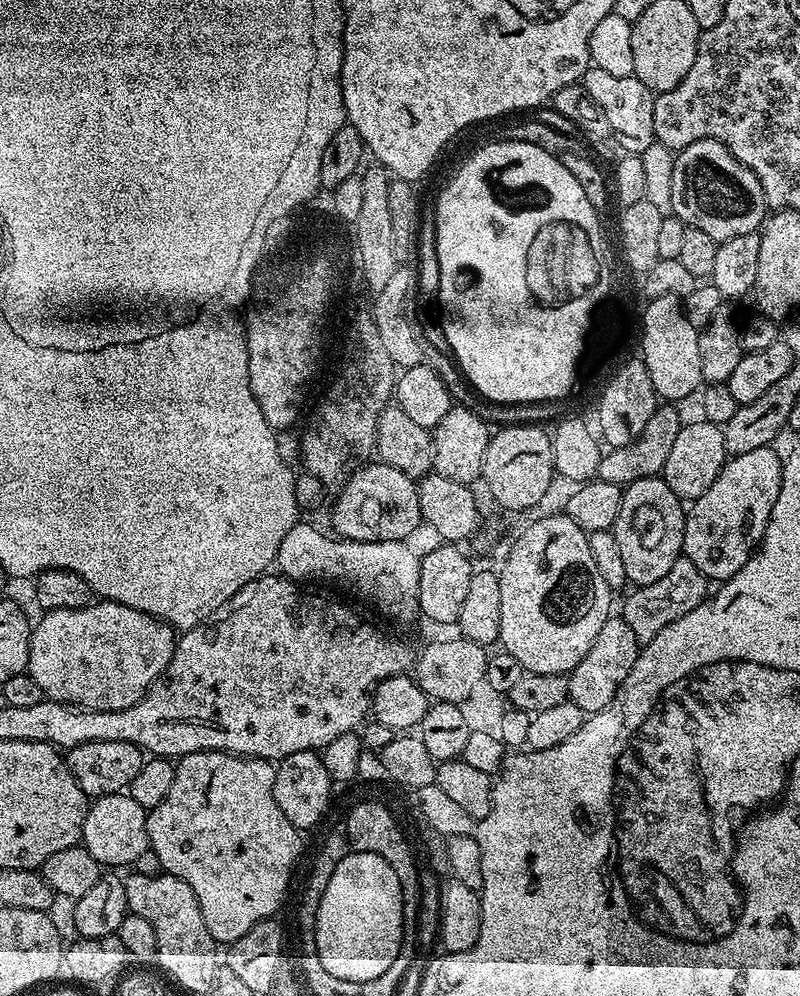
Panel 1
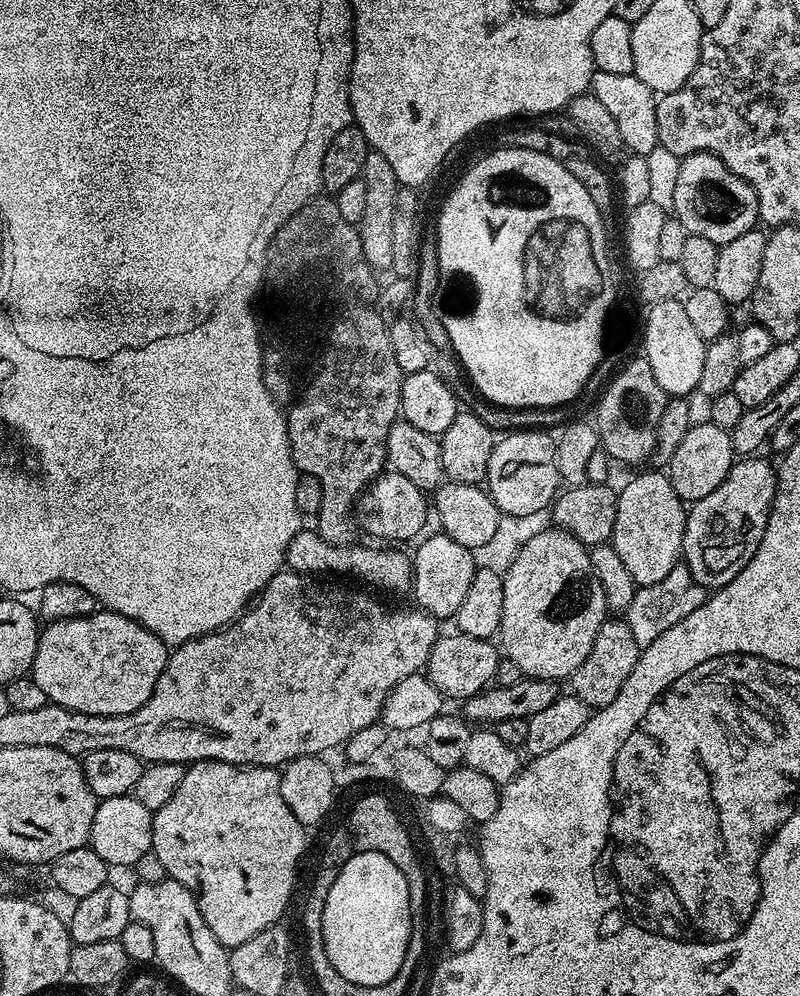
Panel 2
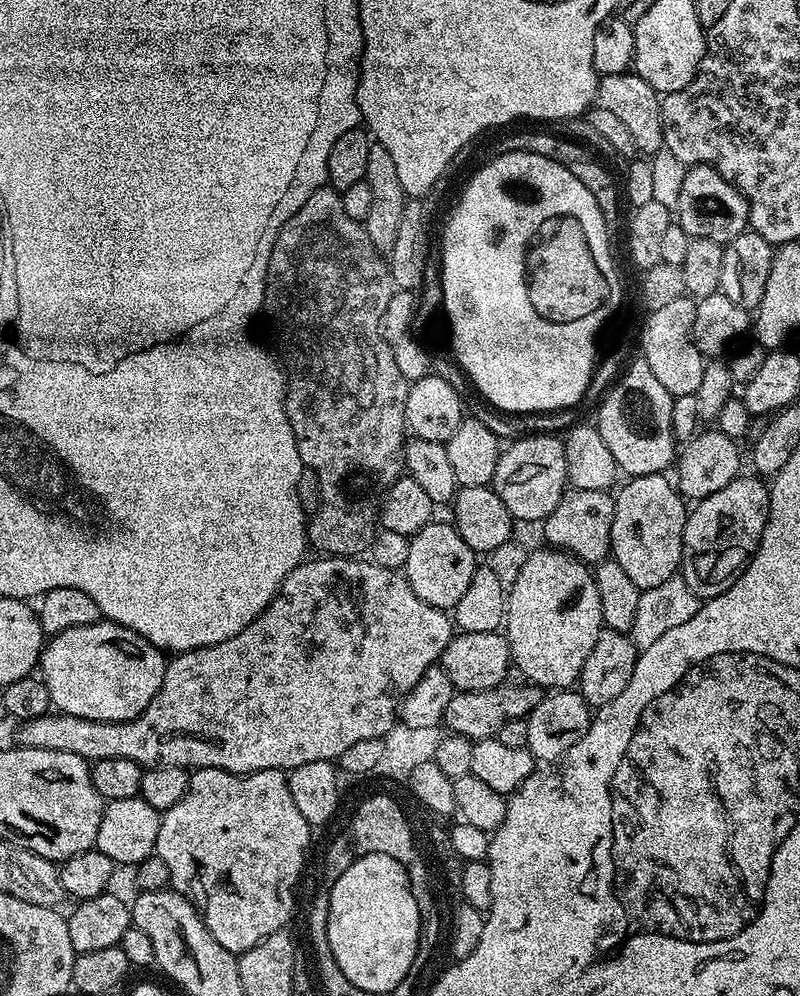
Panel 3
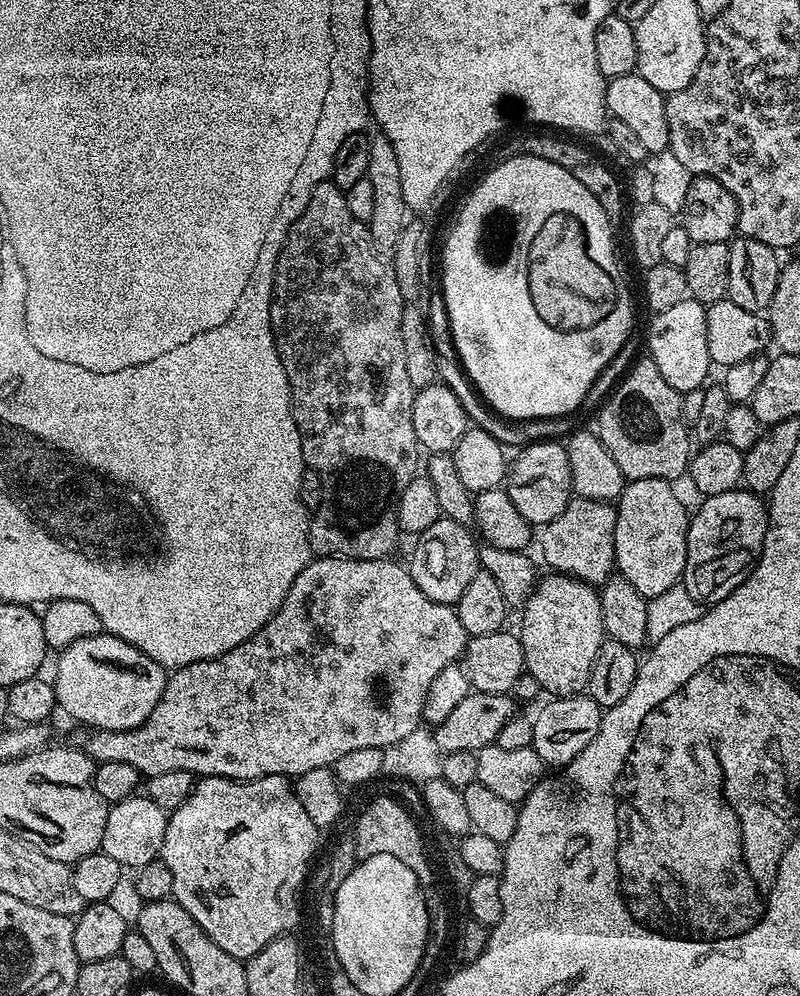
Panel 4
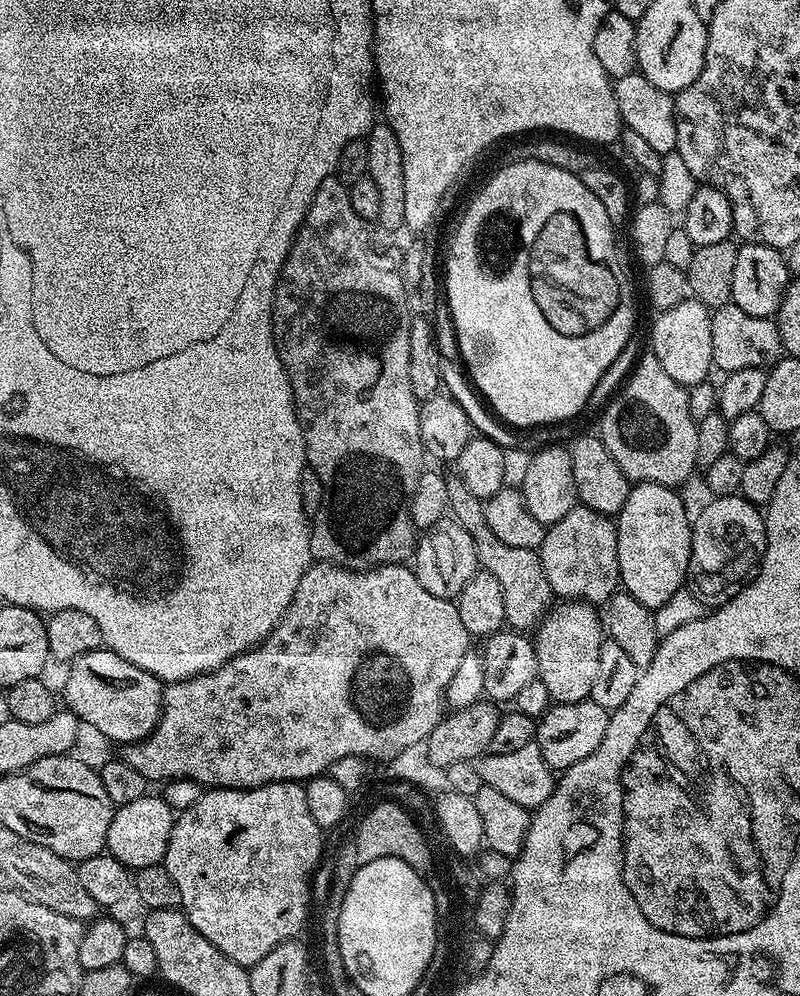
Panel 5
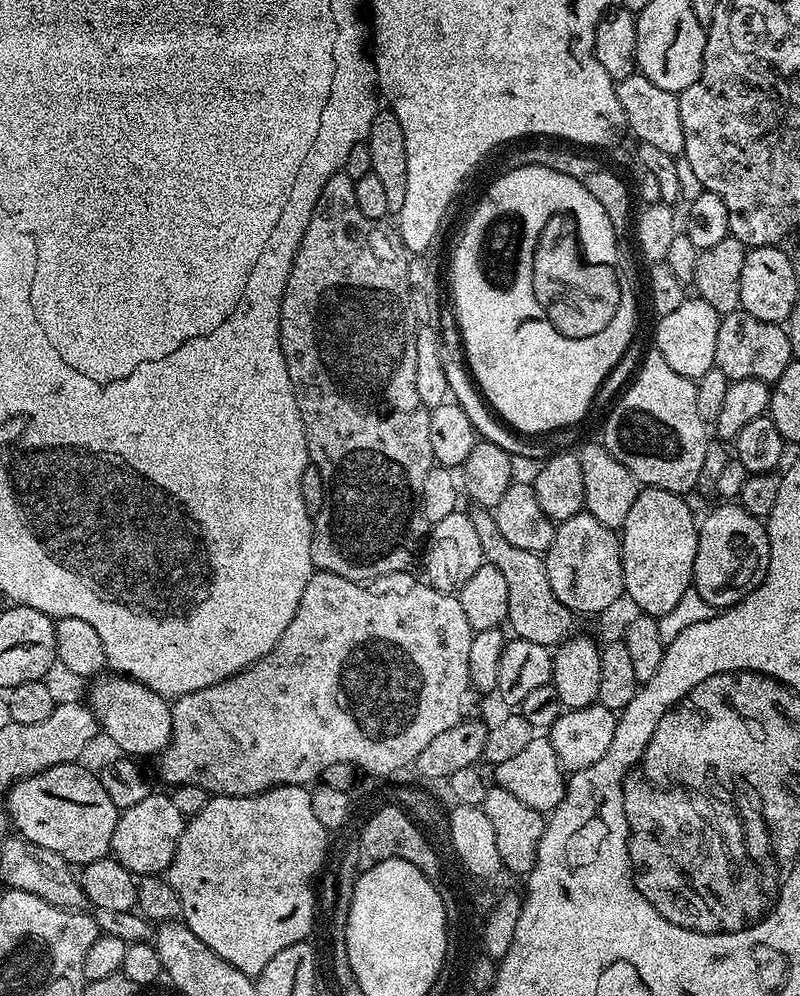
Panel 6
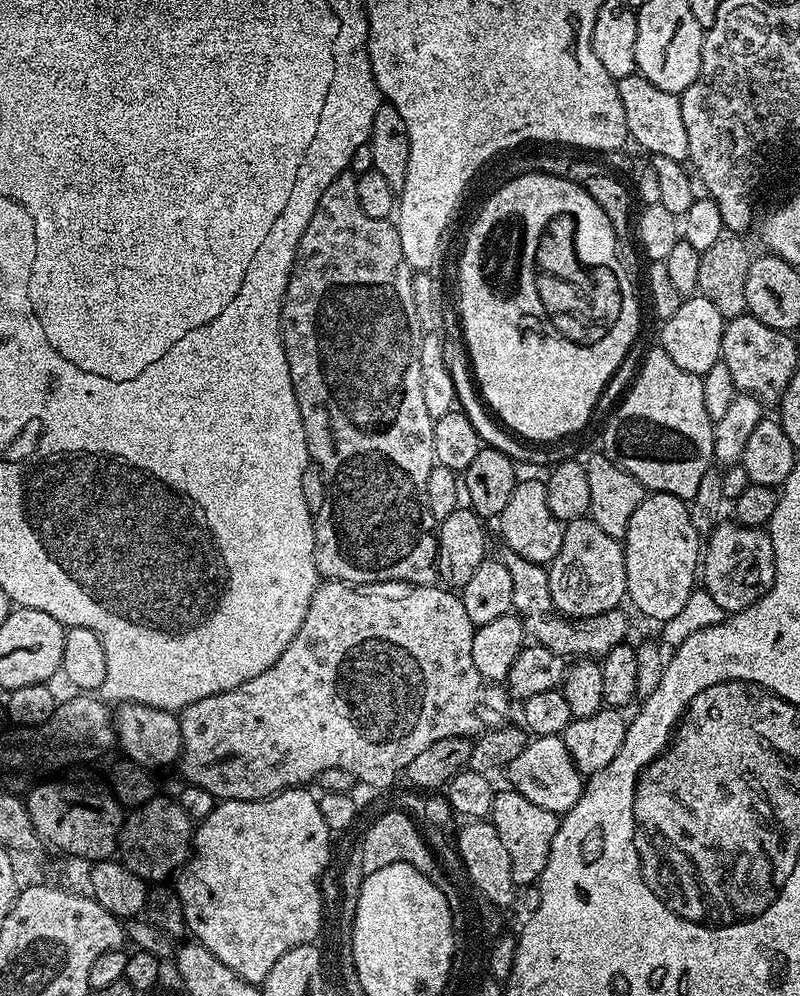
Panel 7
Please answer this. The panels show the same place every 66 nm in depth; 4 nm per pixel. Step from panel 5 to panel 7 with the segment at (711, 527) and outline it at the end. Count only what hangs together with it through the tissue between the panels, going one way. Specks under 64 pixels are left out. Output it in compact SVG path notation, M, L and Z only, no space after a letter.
M721 522L707 537L702 552L702 588L726 614L740 612L762 599L770 590L775 573L774 546L764 528Z

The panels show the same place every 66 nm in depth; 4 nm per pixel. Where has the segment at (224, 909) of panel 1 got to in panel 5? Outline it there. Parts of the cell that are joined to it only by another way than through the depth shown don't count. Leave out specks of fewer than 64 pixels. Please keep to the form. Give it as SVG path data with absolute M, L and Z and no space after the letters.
M283 780L256 788L207 789L185 812L175 817L170 842L162 861L178 886L180 908L198 934L202 934L226 958L251 966L262 962L274 946L290 940L304 920L304 880L316 860L316 850L326 845L316 840L316 824L306 806L304 784Z

